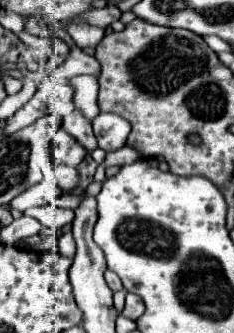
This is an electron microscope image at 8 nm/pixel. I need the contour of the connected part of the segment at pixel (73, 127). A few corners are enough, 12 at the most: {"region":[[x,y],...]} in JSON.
{"region":[[75,109],[63,117],[63,129],[85,147],[97,149],[91,123]]}

